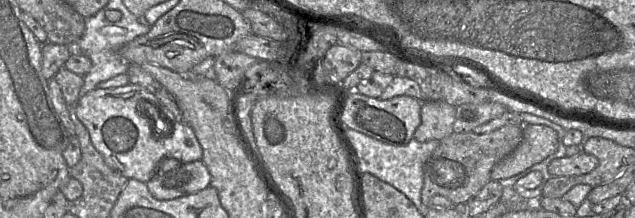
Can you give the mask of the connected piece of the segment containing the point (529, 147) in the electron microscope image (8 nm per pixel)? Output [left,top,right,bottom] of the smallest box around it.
[491,124,558,181]

